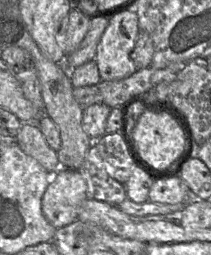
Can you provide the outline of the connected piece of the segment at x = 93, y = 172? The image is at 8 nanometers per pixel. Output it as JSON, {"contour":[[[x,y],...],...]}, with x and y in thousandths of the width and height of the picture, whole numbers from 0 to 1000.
{"contour":[[[441,561],[370,671],[408,710],[427,776],[545,808],[607,776],[592,725],[521,694]]]}

